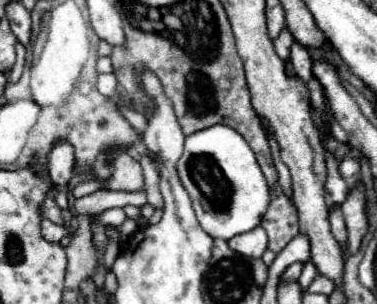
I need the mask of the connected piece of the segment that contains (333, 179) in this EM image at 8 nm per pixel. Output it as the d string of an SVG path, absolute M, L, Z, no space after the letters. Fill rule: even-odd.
M326 153L326 165L328 165L328 181L326 181L326 205L328 207L338 207L346 201L348 197L348 183L340 177L338 173L338 165L340 161L336 161L332 157L332 153Z

